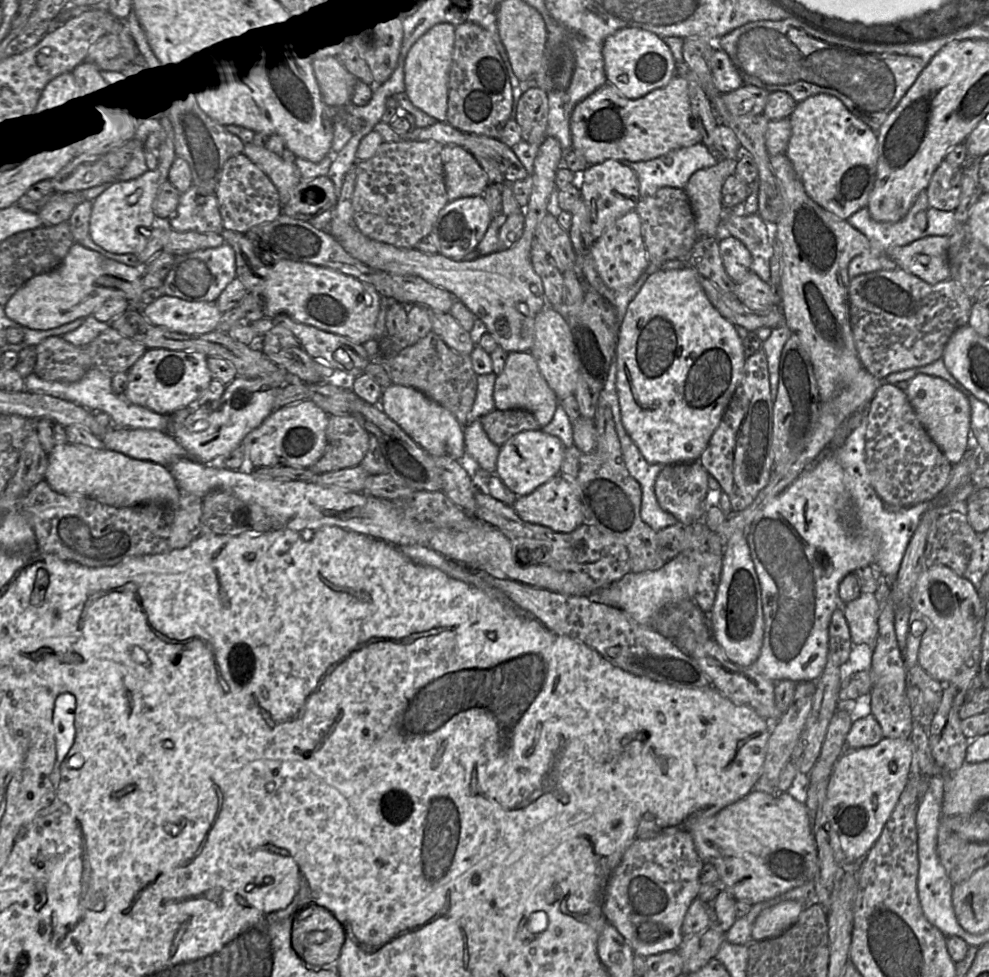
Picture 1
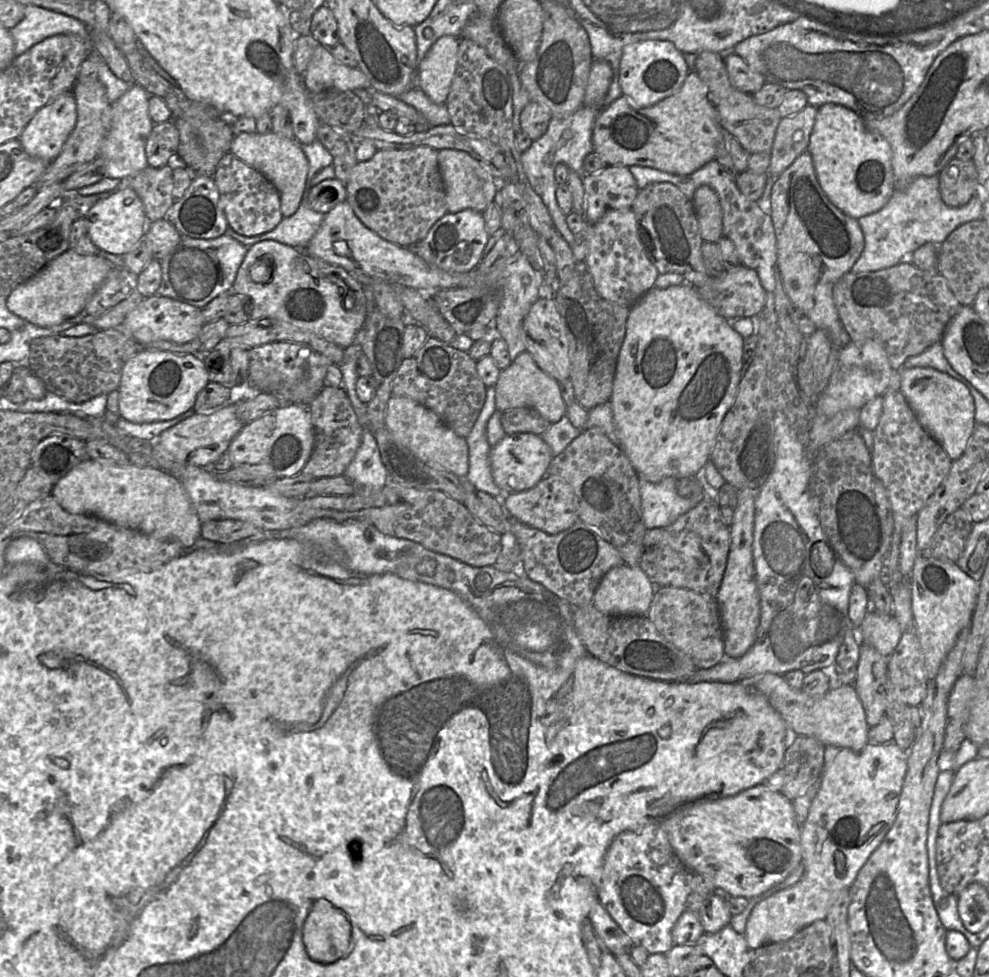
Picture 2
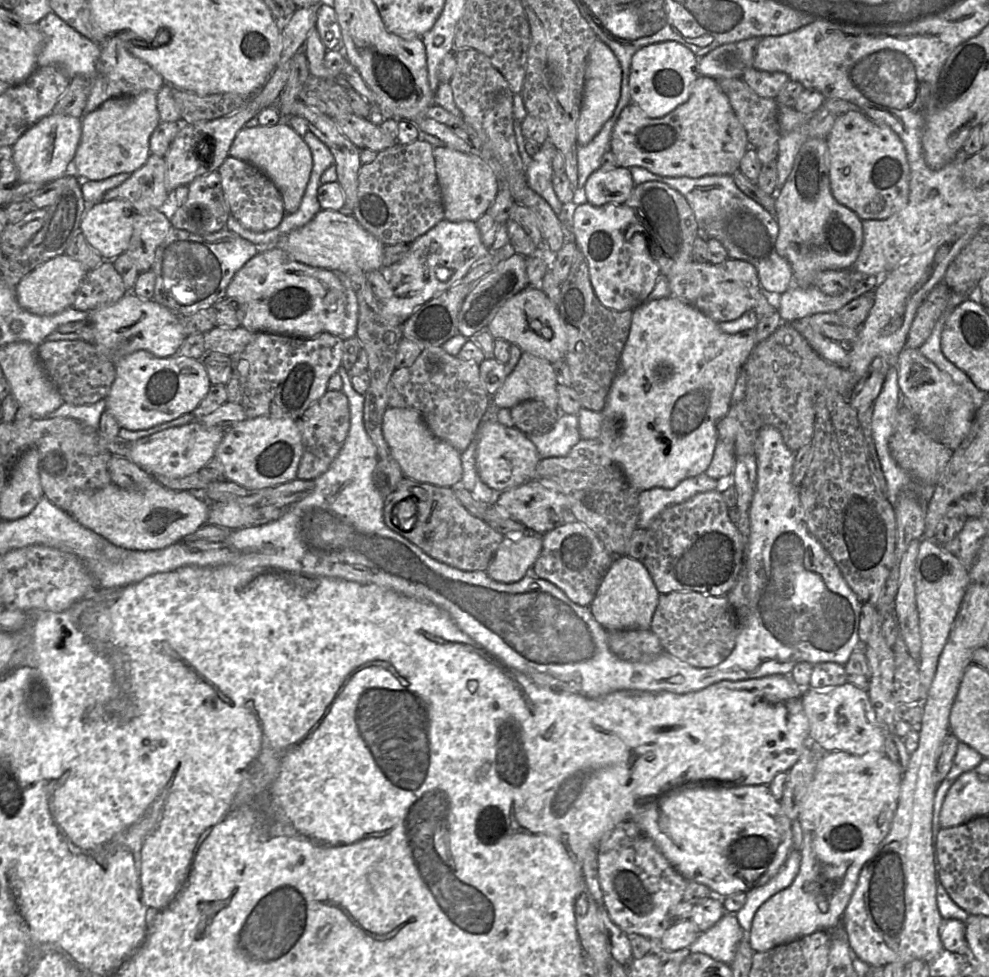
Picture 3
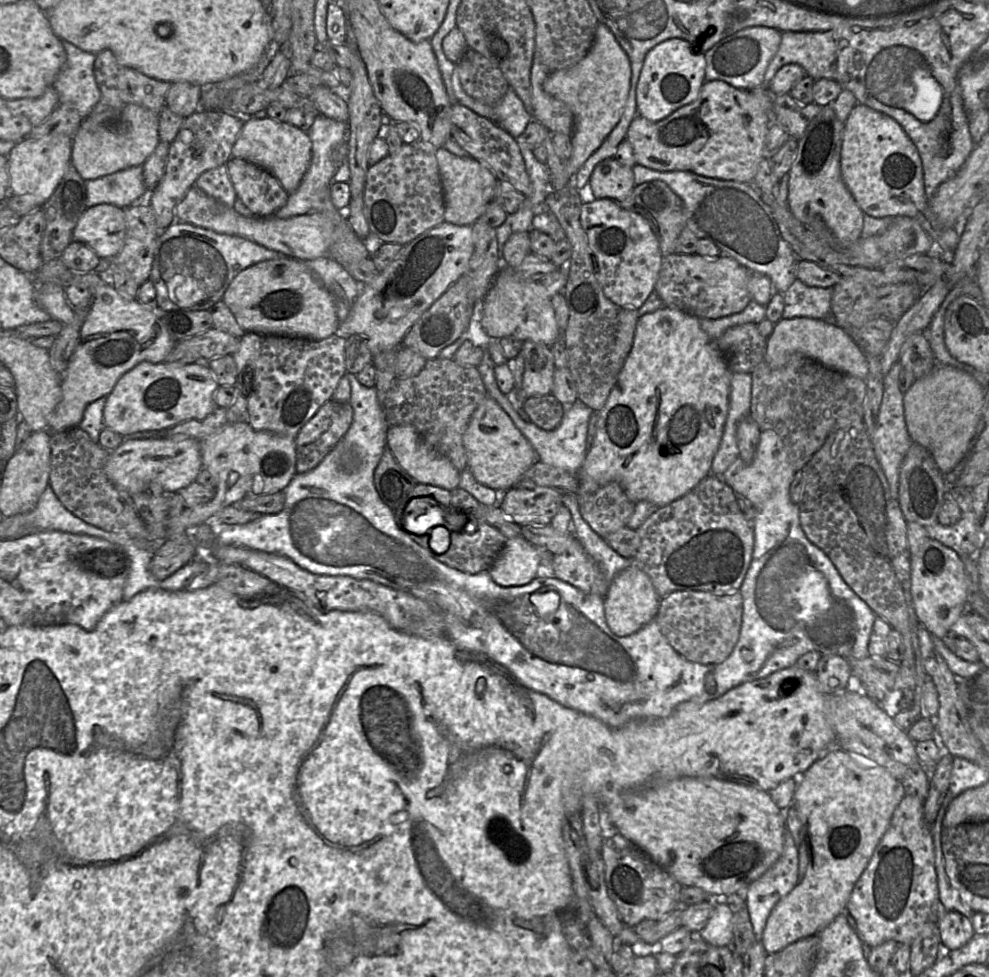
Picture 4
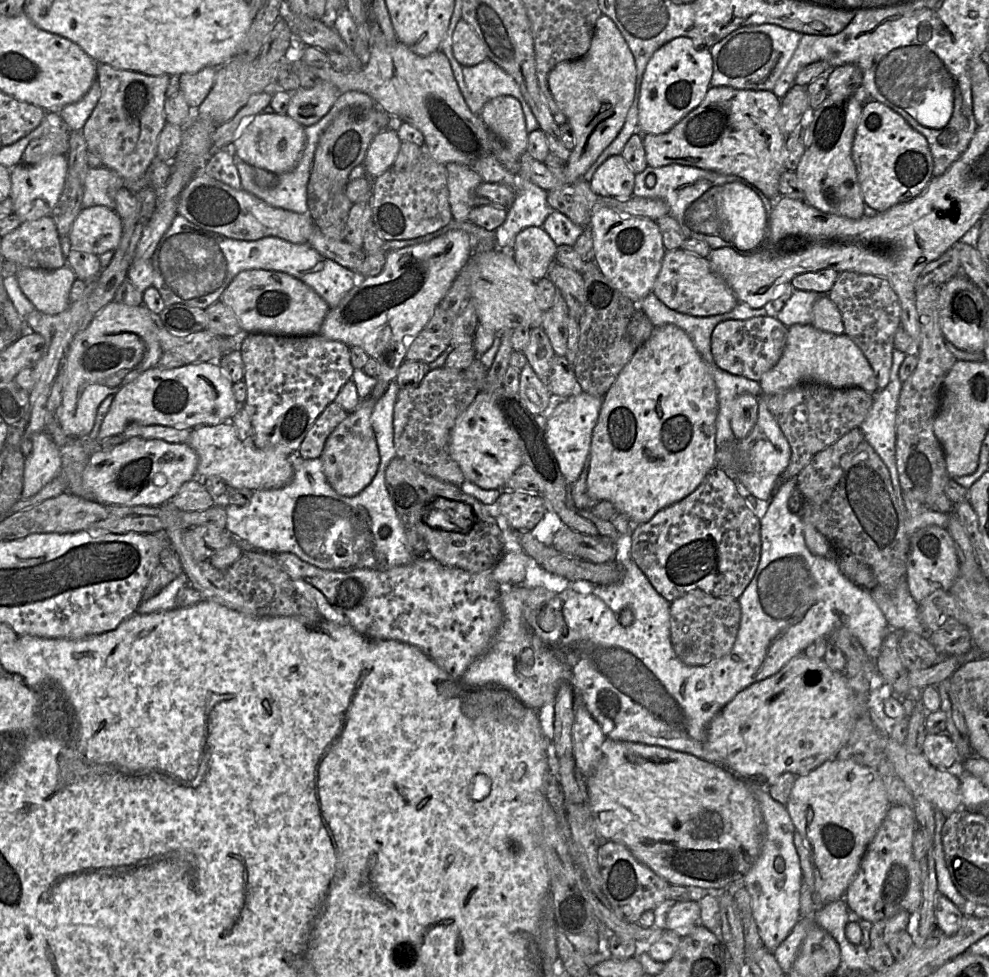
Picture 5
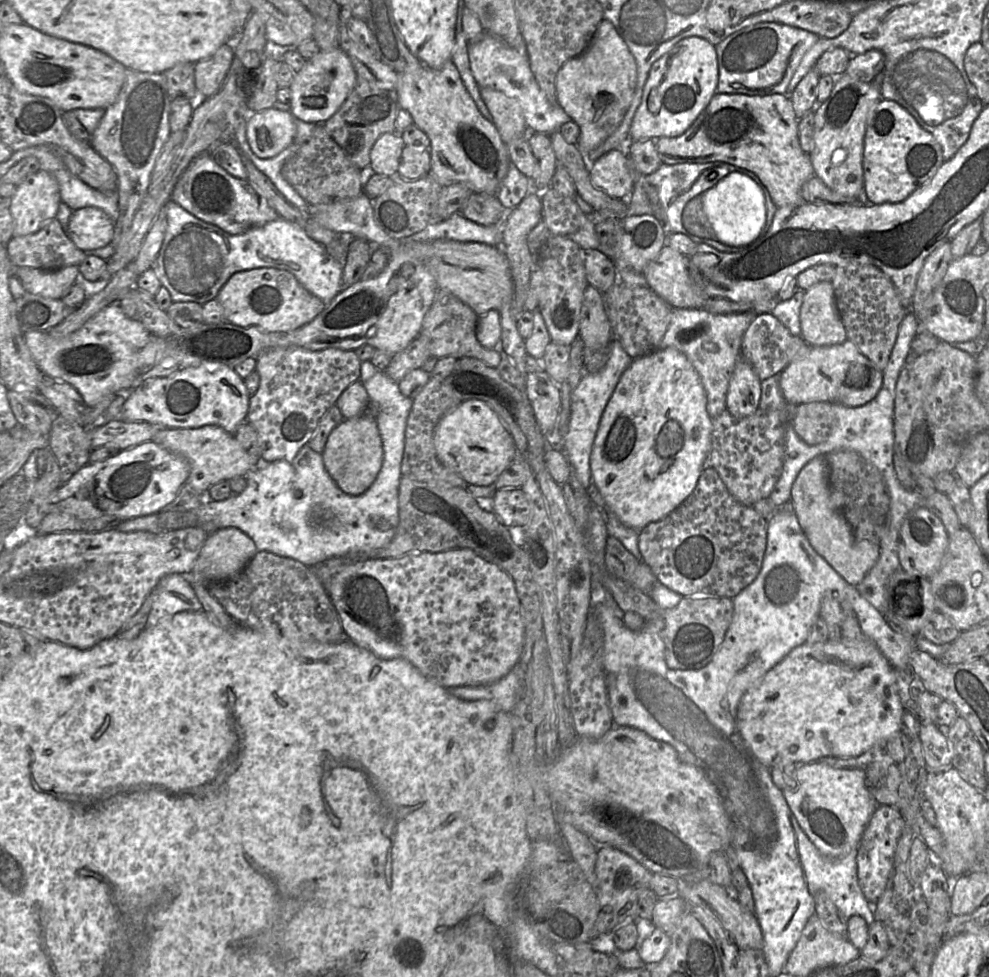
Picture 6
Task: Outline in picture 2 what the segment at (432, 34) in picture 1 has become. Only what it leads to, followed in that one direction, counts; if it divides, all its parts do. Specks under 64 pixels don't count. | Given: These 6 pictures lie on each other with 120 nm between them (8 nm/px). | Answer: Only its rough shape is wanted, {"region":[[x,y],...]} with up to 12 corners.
{"region":[[440,37],[418,63],[415,86],[446,104],[459,40]]}

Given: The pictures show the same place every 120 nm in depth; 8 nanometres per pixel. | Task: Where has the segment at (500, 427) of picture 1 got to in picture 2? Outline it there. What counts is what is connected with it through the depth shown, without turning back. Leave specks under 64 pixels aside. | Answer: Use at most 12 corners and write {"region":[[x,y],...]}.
{"region":[[530,407],[501,414],[506,435],[541,435],[552,423]]}

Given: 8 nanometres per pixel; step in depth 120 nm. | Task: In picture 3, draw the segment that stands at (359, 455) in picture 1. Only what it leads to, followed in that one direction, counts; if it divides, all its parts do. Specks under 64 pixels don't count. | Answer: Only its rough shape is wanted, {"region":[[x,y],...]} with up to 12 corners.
{"region":[[327,390],[297,421],[297,479],[329,469],[350,428],[348,398]]}

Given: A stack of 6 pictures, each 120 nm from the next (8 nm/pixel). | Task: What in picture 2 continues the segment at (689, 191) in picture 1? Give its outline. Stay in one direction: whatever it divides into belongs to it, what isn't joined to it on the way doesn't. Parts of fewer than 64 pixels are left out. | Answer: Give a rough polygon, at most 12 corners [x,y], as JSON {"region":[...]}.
{"region":[[698,187],[693,205],[703,241],[723,237],[716,192]]}

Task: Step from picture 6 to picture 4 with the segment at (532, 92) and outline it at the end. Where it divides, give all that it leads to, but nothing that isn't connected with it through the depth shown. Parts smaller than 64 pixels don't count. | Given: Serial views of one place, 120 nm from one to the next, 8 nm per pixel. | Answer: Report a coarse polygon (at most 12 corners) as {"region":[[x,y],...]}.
{"region":[[456,66],[451,82],[459,104],[514,138],[533,120],[510,85],[496,106],[465,93]]}

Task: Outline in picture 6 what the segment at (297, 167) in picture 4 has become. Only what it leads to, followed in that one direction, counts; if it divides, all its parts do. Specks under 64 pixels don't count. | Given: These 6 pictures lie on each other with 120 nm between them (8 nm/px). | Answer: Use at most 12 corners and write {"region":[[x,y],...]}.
{"region":[[265,109],[248,116],[246,138],[262,159],[292,144],[295,118]]}

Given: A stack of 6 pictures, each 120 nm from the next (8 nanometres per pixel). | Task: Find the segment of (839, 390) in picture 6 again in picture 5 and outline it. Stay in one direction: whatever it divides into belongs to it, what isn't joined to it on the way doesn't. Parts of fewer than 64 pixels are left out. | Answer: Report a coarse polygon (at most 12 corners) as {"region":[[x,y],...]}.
{"region":[[788,327],[761,376],[773,395],[808,381],[877,392],[871,365],[845,333]]}

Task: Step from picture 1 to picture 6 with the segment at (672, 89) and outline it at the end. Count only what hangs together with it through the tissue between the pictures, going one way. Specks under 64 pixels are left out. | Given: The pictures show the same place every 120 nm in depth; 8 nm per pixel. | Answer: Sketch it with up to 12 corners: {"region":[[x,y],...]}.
{"region":[[716,93],[662,164],[759,177],[778,208],[815,176],[789,96]]}

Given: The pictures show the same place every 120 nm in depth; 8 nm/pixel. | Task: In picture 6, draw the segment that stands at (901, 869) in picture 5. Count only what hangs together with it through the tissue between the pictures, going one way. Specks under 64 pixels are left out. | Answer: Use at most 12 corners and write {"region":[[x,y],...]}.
{"region":[[880,805],[857,854],[861,890],[884,892],[905,820]]}

